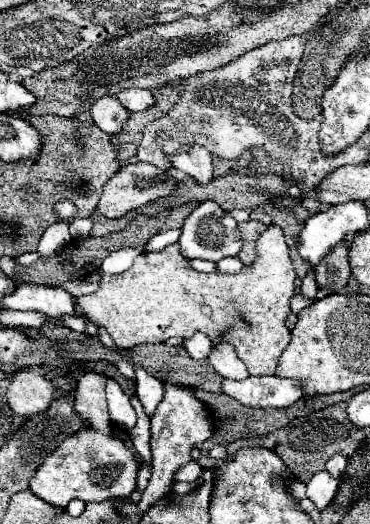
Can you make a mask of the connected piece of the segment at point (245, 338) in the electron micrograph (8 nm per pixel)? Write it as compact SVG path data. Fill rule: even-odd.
M271 224L257 240L257 260L253 266L243 268L237 274L203 274L189 266L189 260L183 258L179 244L171 244L161 252L143 252L135 258L135 264L121 274L105 274L99 282L99 288L91 294L79 296L77 304L85 316L97 326L105 328L113 342L119 348L133 348L137 344L159 344L169 338L191 338L195 332L207 334L213 344L231 342L237 350L237 356L245 362L251 376L275 374L279 356L287 348L291 336L285 326L287 314L291 314L289 300L295 292L295 270L289 260L289 246L285 244L283 230Z

